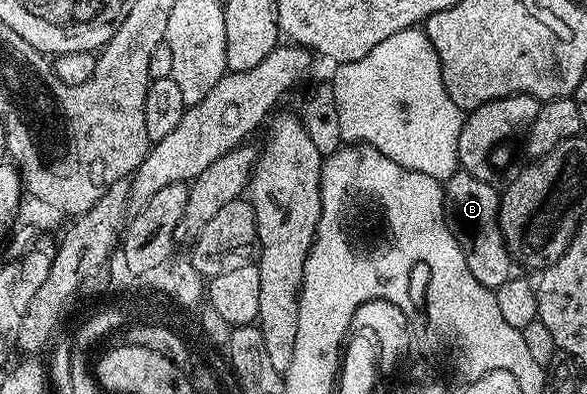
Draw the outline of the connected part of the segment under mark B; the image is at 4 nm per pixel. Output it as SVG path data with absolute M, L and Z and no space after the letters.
M462 170L454 172L443 184L443 214L447 218L447 225L465 254L465 262L469 262L473 278L477 278L481 286L492 290L505 286L505 282L517 276L517 261L503 241L499 229L501 192L495 186L490 180L482 180Z

